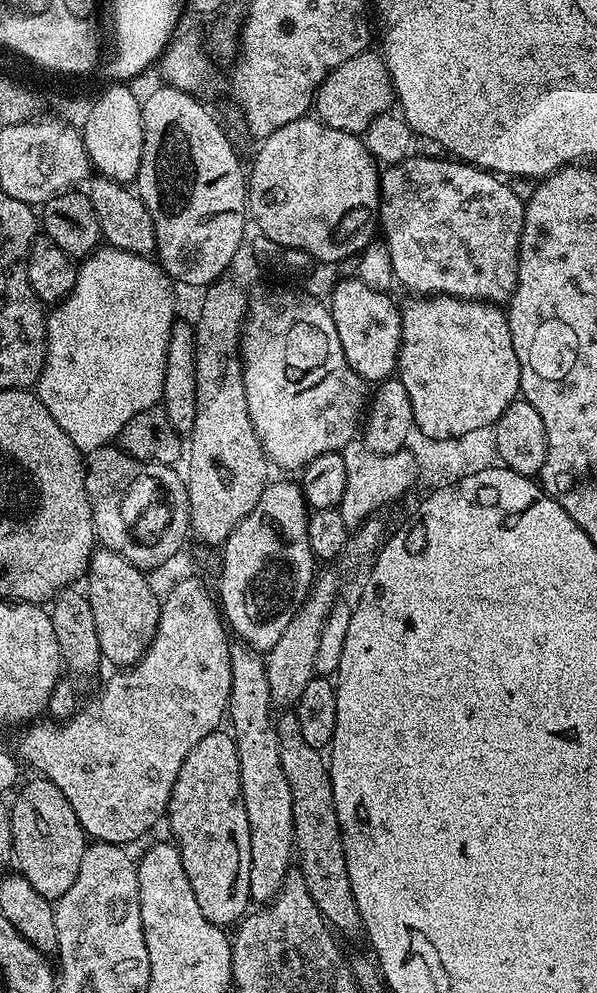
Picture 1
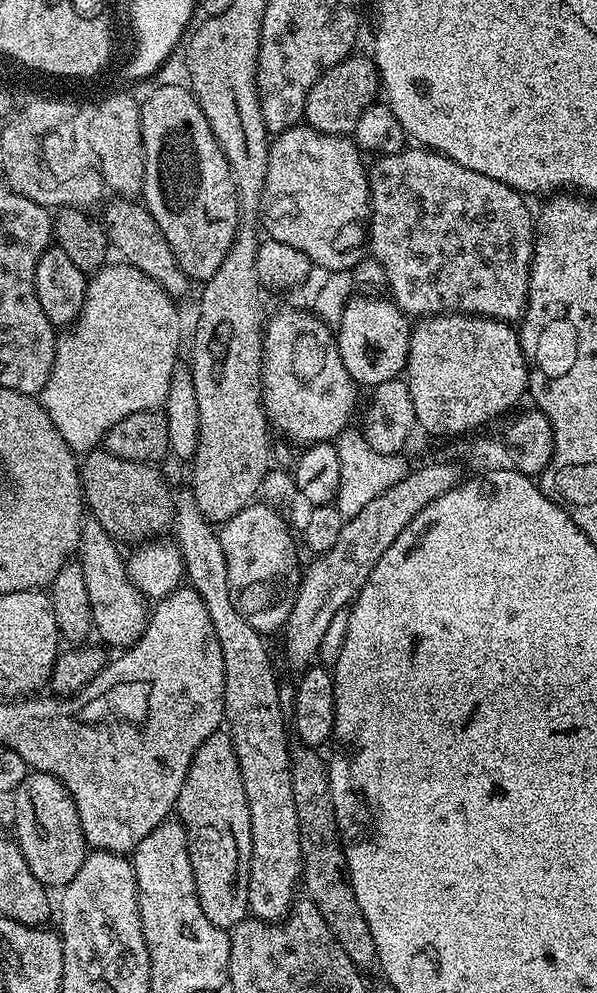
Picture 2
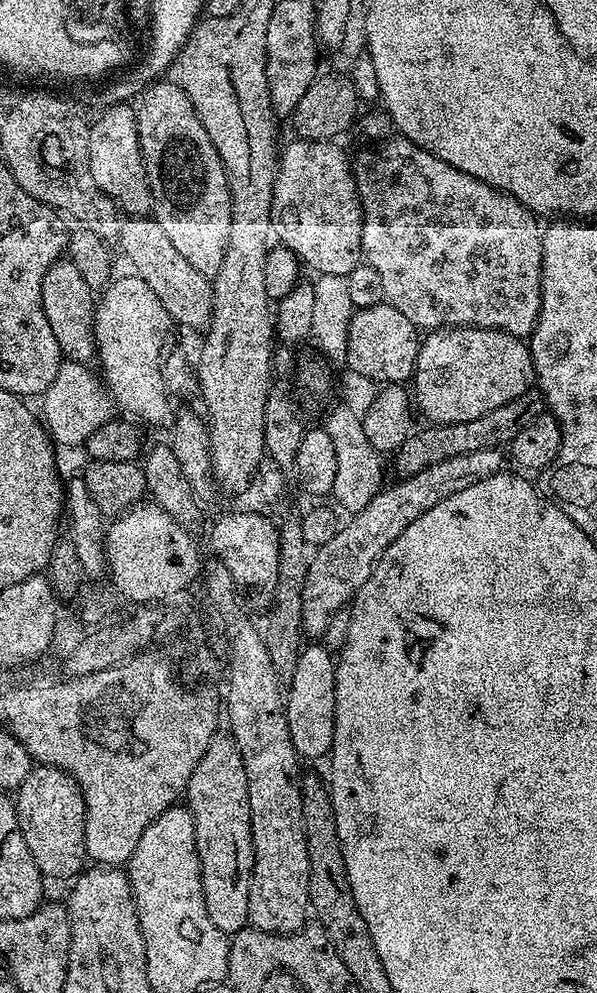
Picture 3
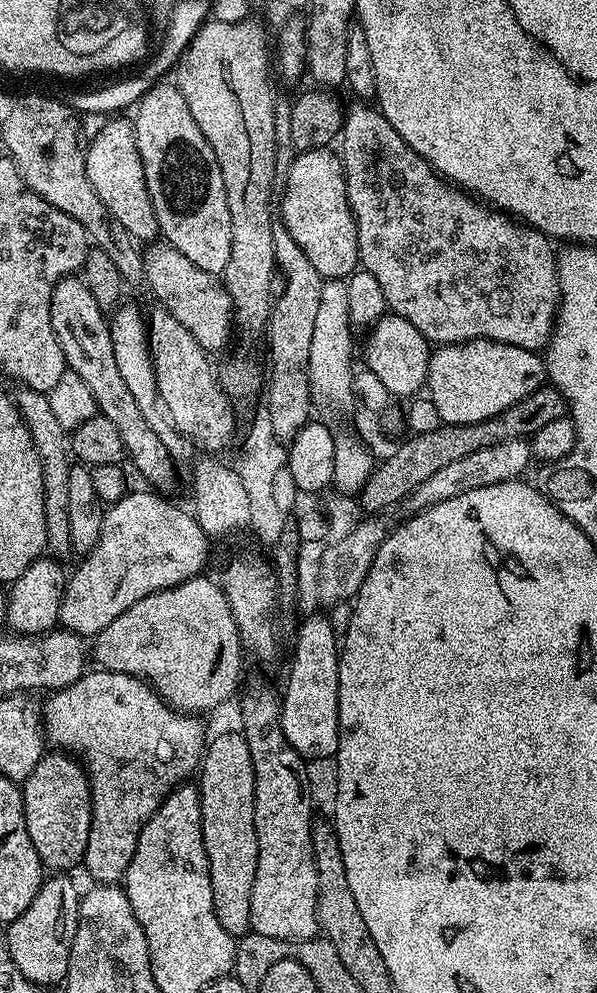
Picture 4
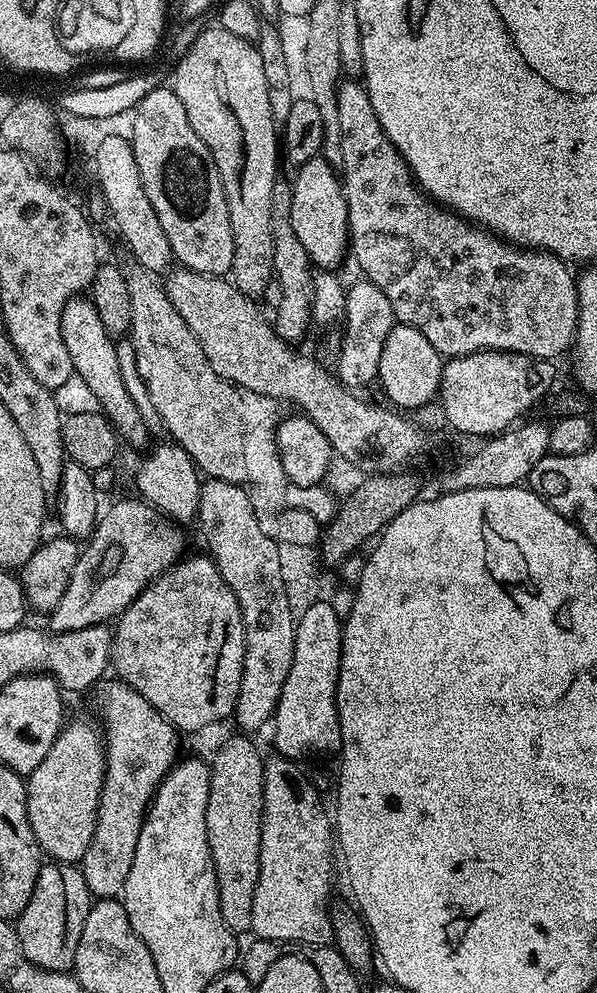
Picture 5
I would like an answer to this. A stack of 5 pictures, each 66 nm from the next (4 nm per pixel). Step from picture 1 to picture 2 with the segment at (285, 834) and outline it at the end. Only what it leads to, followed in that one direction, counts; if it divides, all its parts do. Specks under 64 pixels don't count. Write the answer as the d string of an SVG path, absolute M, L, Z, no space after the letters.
M177 491L172 509L171 531L176 532L175 543L184 560L184 576L187 583L206 602L214 634L222 646L224 663L224 719L226 731L232 738L232 745L242 770L242 786L246 786L246 802L250 806L250 834L252 835L252 861L250 862L250 886L248 887L248 911L257 920L283 920L292 910L297 899L298 885L302 880L302 846L298 830L298 810L294 810L294 790L290 786L290 743L284 733L286 721L278 706L278 674L272 665L272 656L264 645L265 637L230 602L230 574L226 570L226 554L213 521L198 510L198 502L191 491Z

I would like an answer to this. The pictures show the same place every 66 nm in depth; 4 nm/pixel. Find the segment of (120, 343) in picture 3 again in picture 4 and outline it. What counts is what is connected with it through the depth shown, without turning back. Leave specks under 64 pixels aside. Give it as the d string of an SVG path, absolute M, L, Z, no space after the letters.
M121 303L111 313L110 327L114 344L114 358L118 362L118 370L122 372L122 379L130 388L130 394L134 394L134 402L138 402L138 410L142 410L142 418L146 418L146 422L150 422L150 426L154 430L154 434L158 434L158 438L162 438L162 446L166 446L166 450L172 455L173 461L180 462L184 456L186 441L173 426L160 405L152 355L148 353L148 326L145 313L143 311L140 313L132 304Z

